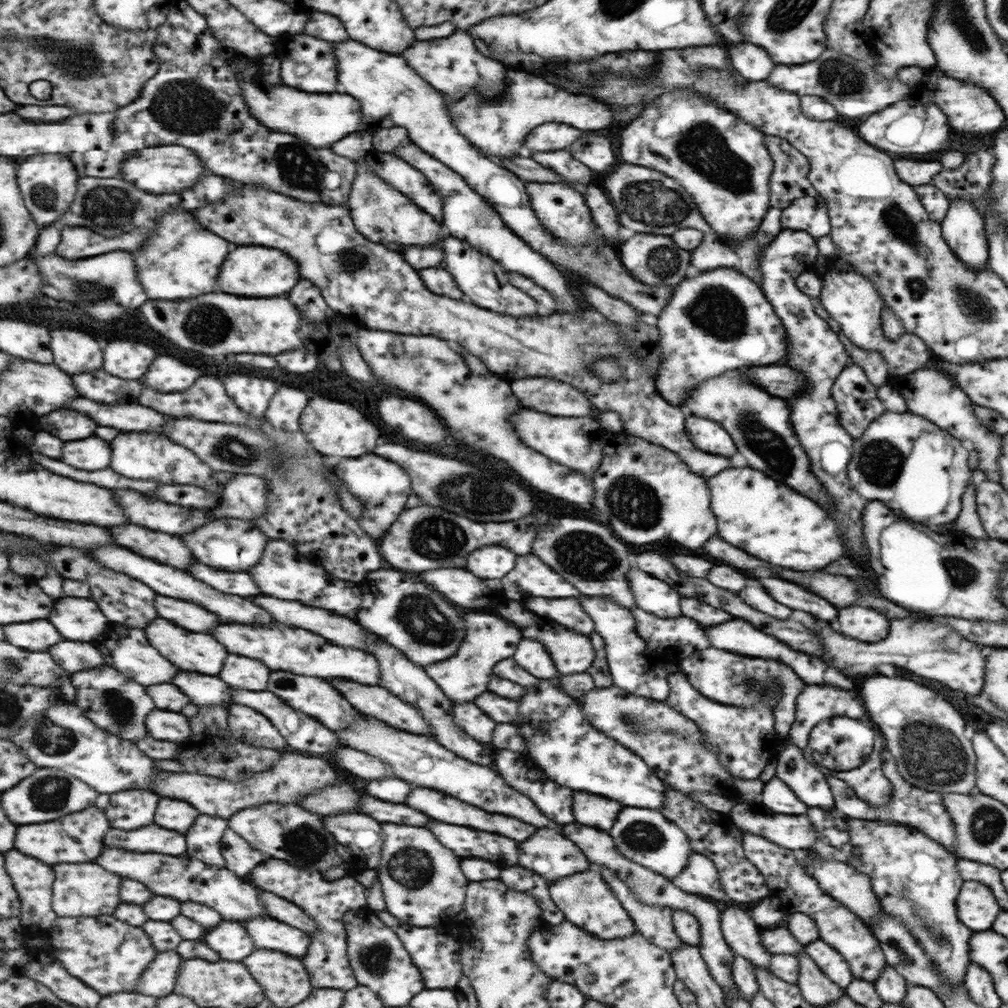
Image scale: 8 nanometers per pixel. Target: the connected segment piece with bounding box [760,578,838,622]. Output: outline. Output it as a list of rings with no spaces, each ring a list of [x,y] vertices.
[[[760,578],[760,584],[768,590],[768,594],[776,602],[780,602],[792,610],[804,610],[804,612],[812,614],[814,618],[828,620],[828,622],[838,616],[838,610],[830,602],[818,598],[816,594],[804,590],[798,584],[792,584],[792,582],[780,580],[780,578]]]

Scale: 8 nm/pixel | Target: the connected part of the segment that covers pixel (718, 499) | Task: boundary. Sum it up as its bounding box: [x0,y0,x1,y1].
[707,466,846,570]

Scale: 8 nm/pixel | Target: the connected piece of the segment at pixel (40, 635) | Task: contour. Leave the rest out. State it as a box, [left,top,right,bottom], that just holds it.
[8,620,66,652]

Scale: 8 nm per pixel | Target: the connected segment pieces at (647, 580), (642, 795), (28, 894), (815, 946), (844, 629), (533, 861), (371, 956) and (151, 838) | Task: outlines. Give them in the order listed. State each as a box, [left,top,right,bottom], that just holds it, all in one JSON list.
[[628,566,680,618],[512,678,668,811],[6,849,60,930],[805,938,854,990],[840,606,890,642],[518,830,594,880],[346,906,425,1007],[106,826,189,856]]

